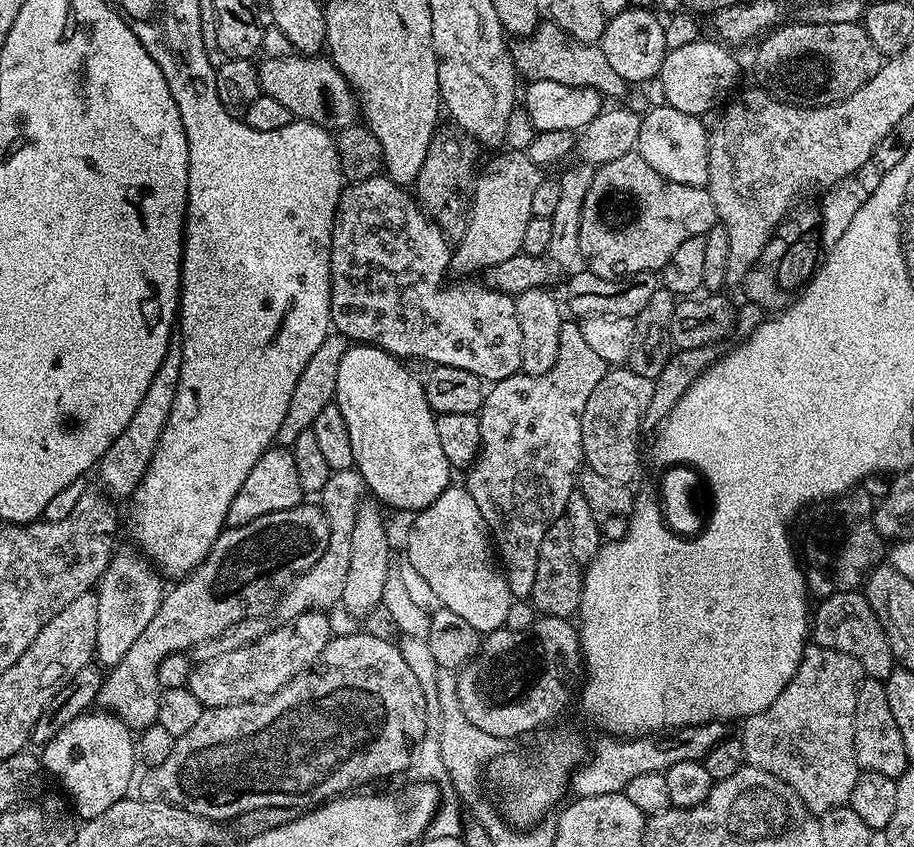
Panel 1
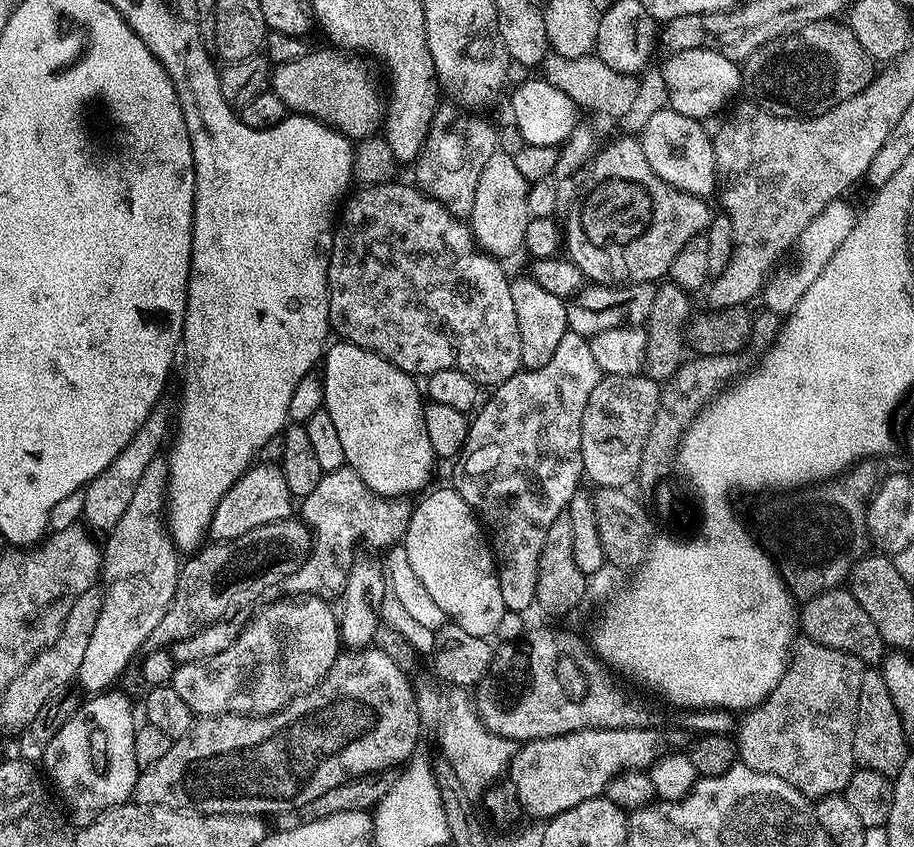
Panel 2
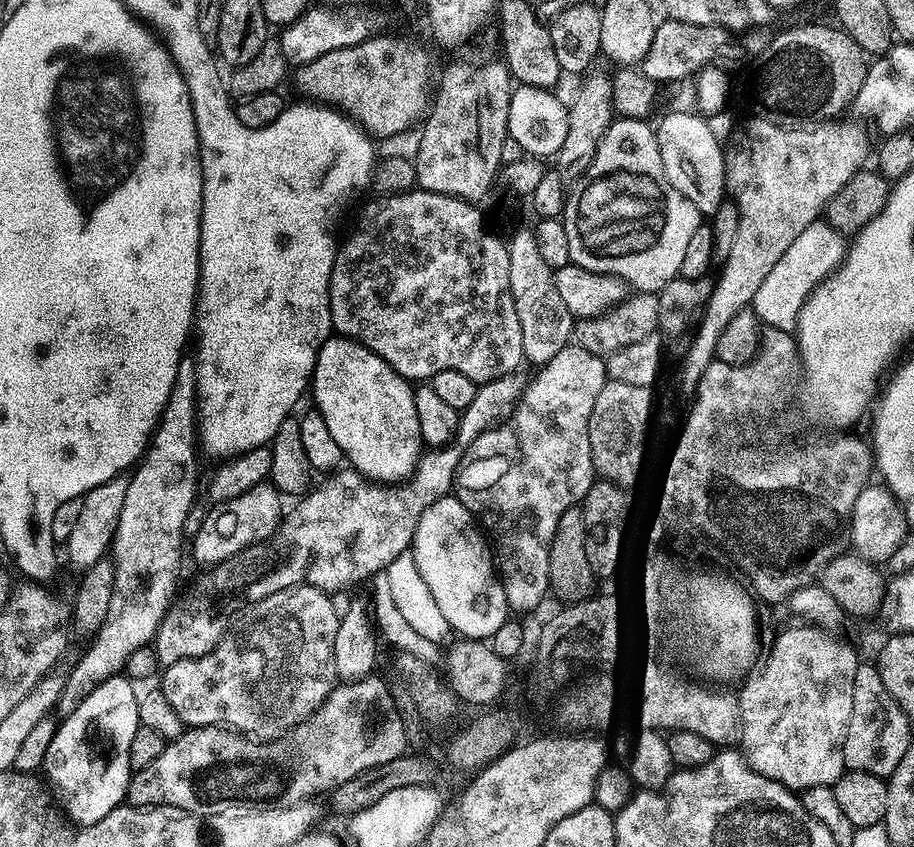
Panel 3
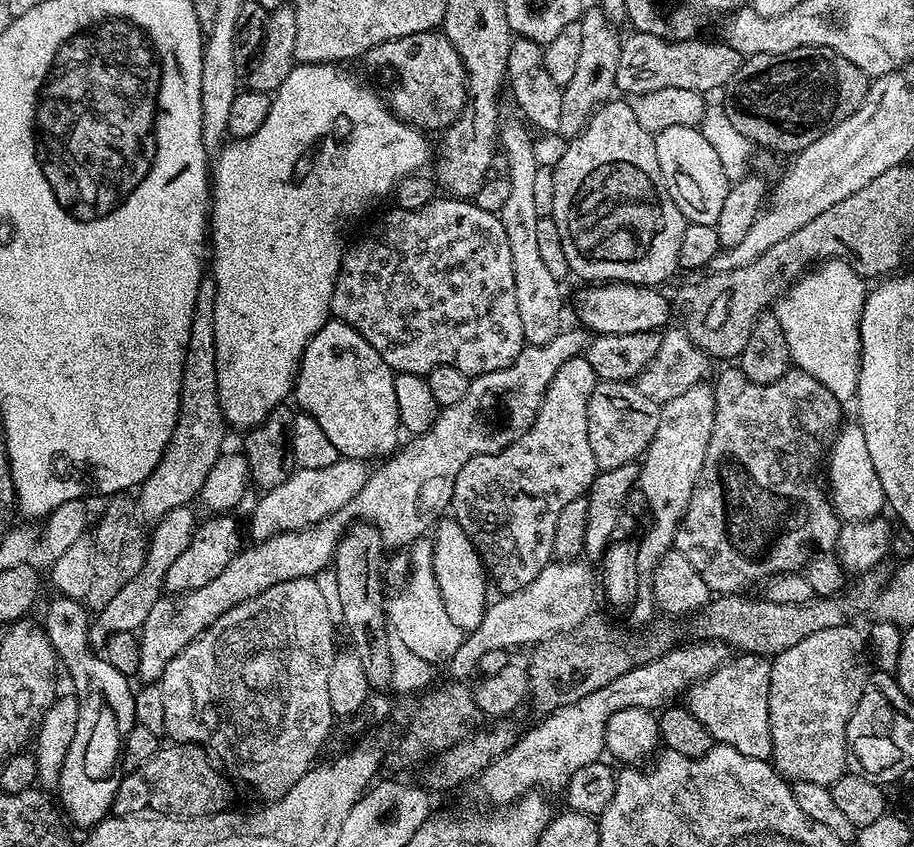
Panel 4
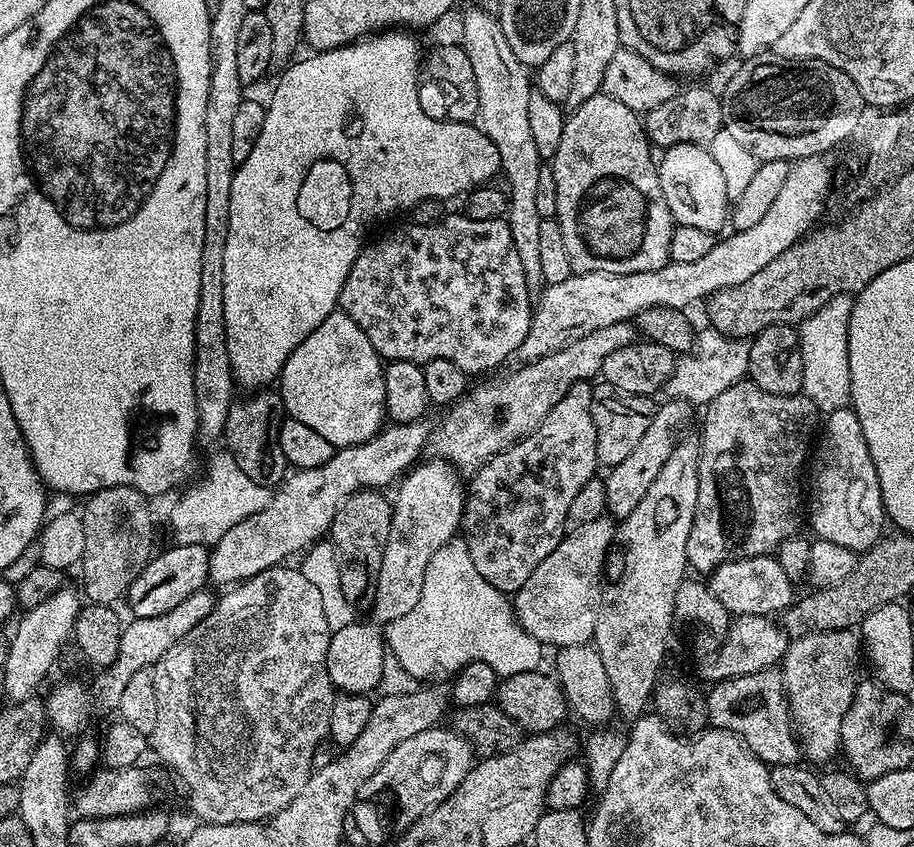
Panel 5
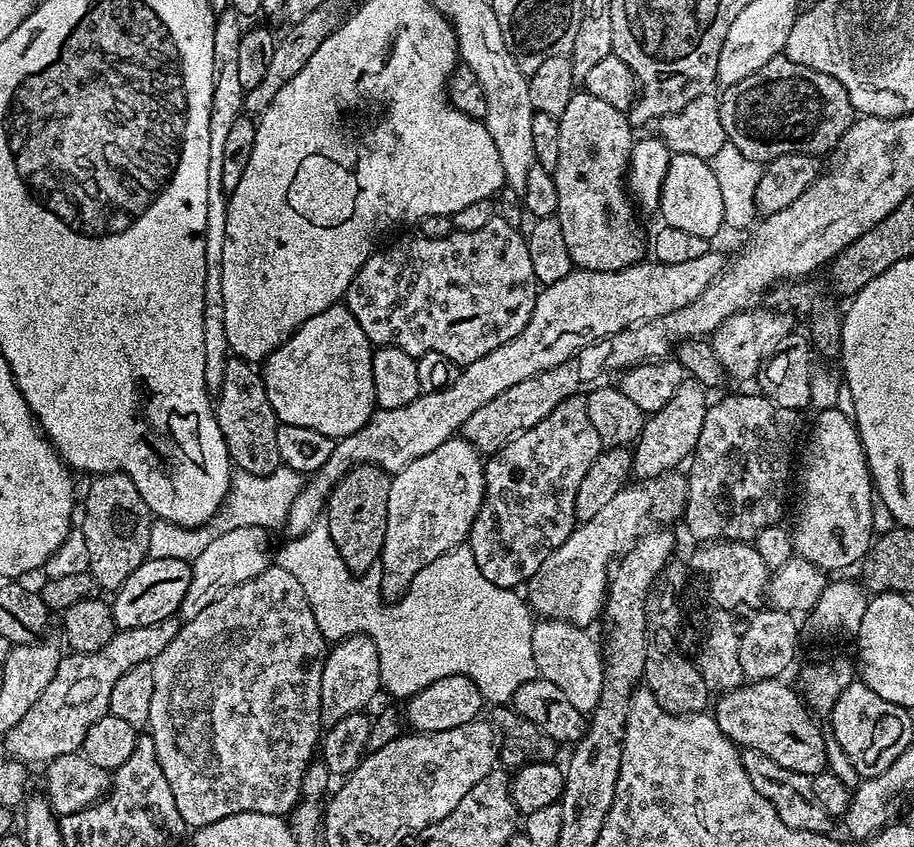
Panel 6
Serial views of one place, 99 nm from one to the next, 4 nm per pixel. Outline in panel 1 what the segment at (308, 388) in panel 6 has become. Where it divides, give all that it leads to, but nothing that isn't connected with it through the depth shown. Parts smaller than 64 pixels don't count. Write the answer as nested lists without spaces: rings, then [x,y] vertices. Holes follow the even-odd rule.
[[[352,346],[341,360],[334,402],[346,418],[350,430],[350,450],[354,450],[352,463],[363,478],[367,491],[372,492],[381,505],[401,508],[415,514],[430,506],[453,483],[454,469],[442,451],[438,439],[437,413],[428,405],[421,377],[411,372],[407,363],[380,348]]]

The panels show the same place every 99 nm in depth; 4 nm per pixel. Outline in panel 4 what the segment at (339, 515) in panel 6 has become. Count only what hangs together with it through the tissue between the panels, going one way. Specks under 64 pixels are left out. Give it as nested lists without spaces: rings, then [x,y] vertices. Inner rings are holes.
[[[357,521],[345,529],[333,556],[332,571],[338,582],[339,617],[342,618],[354,645],[352,650],[362,663],[368,685],[382,692],[391,687],[391,660],[388,640],[391,636],[387,617],[386,586],[383,565],[386,549],[376,525]]]

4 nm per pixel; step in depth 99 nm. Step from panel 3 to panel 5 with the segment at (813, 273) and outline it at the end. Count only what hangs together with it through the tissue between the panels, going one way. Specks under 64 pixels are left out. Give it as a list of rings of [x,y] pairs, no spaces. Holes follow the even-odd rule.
[[[846,294],[835,296],[820,307],[814,315],[808,316],[798,328],[803,362],[803,393],[811,398],[817,409],[824,414],[847,407],[851,403],[849,366],[849,322],[853,299]]]

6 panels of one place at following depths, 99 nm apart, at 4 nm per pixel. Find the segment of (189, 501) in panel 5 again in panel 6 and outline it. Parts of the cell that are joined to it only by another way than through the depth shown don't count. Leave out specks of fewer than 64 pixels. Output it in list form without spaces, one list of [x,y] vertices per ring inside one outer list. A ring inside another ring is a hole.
[[[280,467],[269,476],[259,476],[239,470],[232,473],[232,484],[228,487],[228,494],[224,497],[224,504],[220,511],[212,517],[210,523],[205,522],[198,528],[183,528],[169,520],[153,519],[150,526],[150,546],[148,554],[151,558],[182,558],[189,562],[196,560],[206,546],[210,546],[214,533],[229,532],[235,528],[263,528],[273,530],[285,523],[288,511],[294,498],[306,483],[301,473]]]

